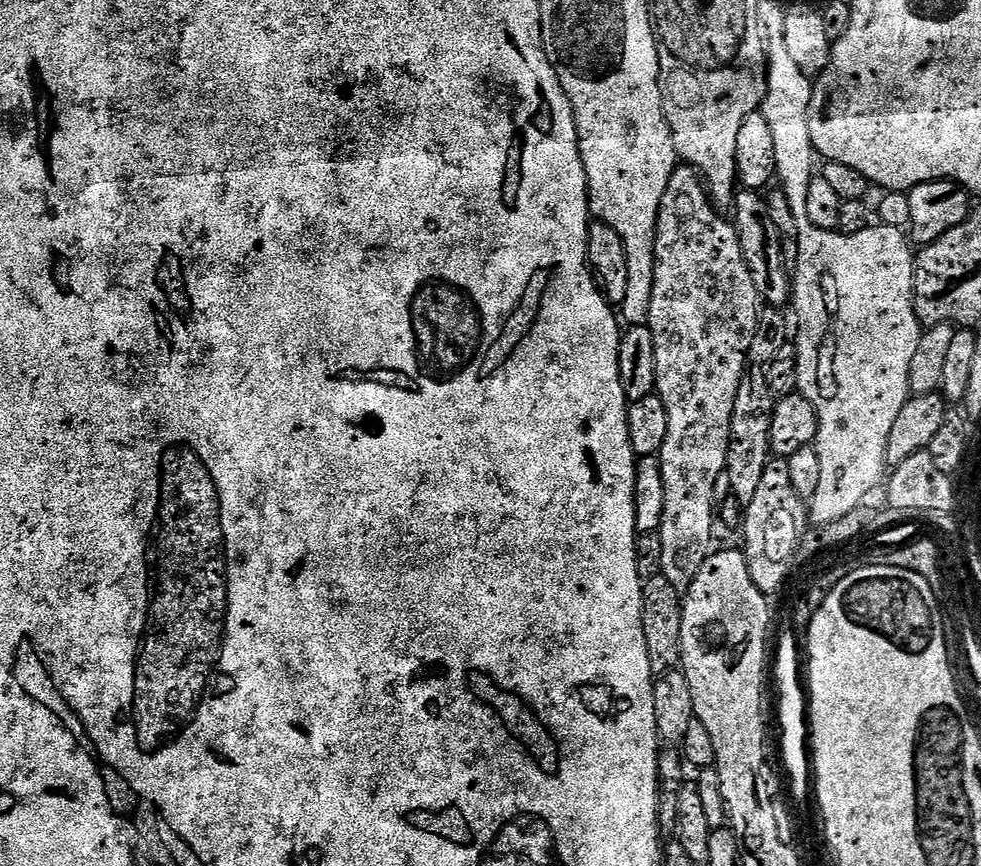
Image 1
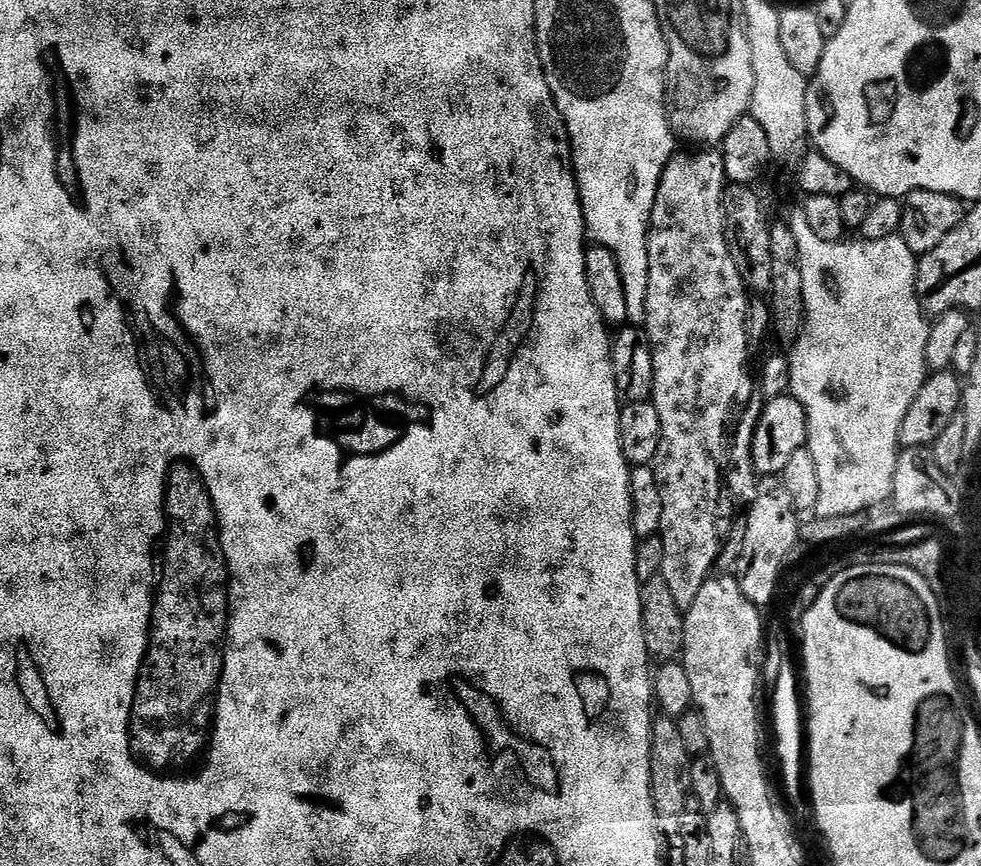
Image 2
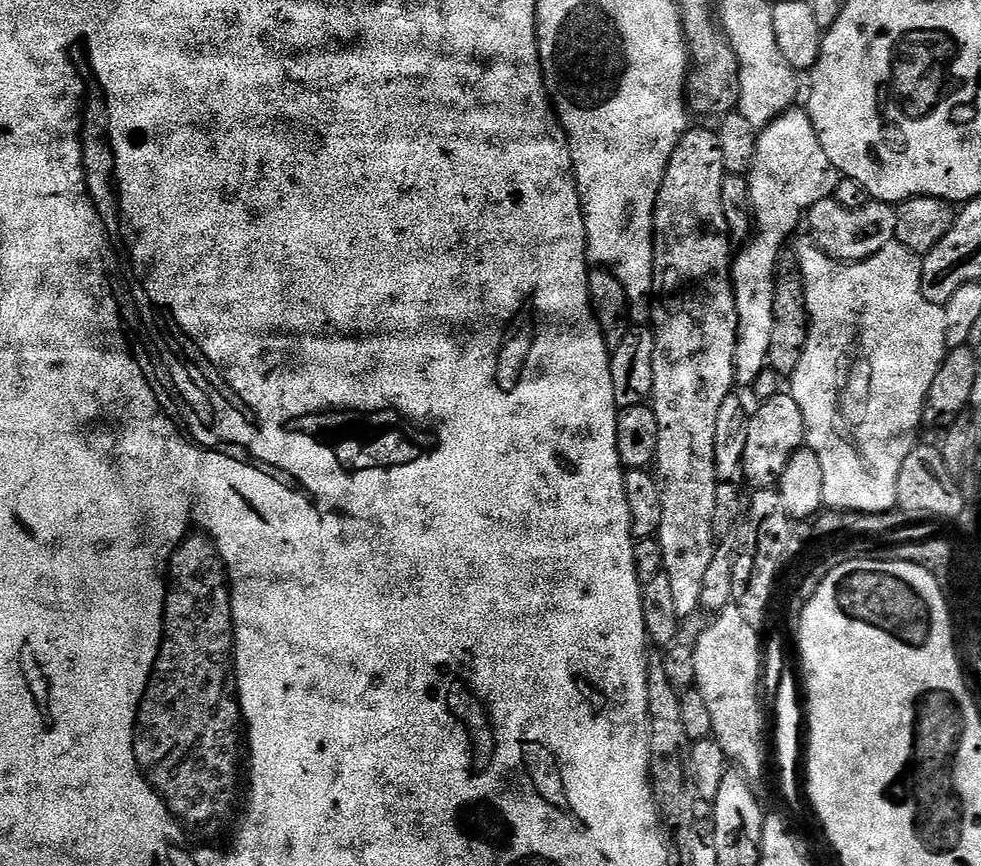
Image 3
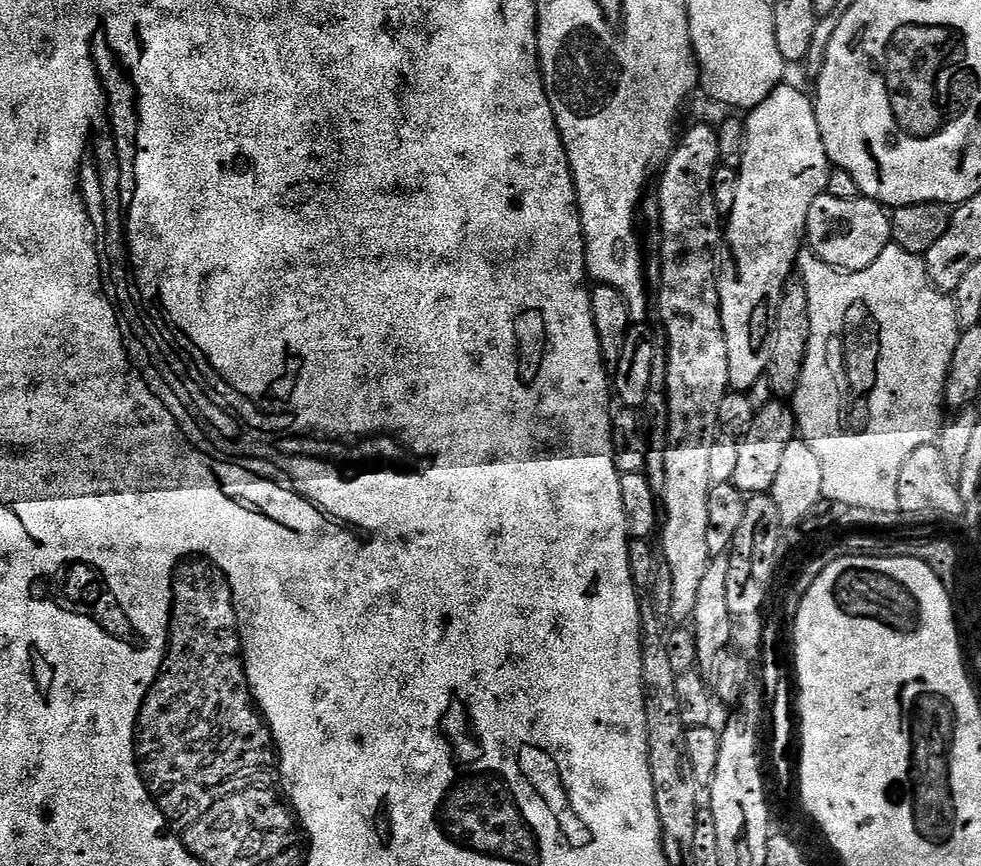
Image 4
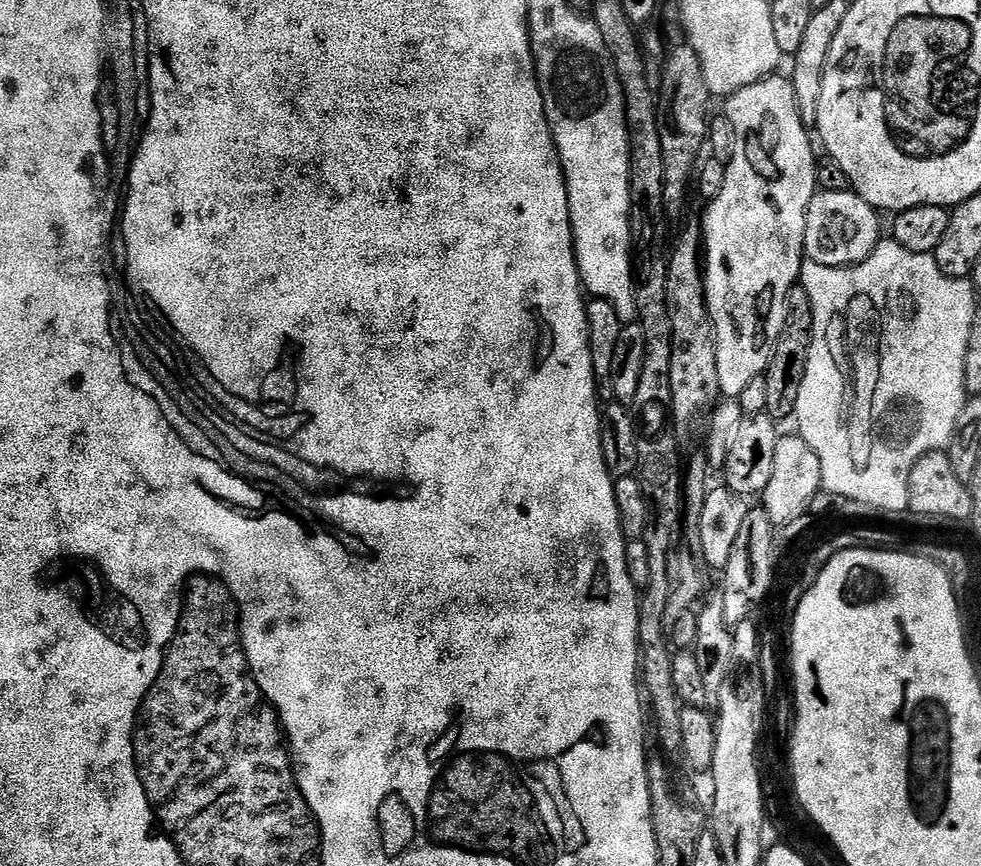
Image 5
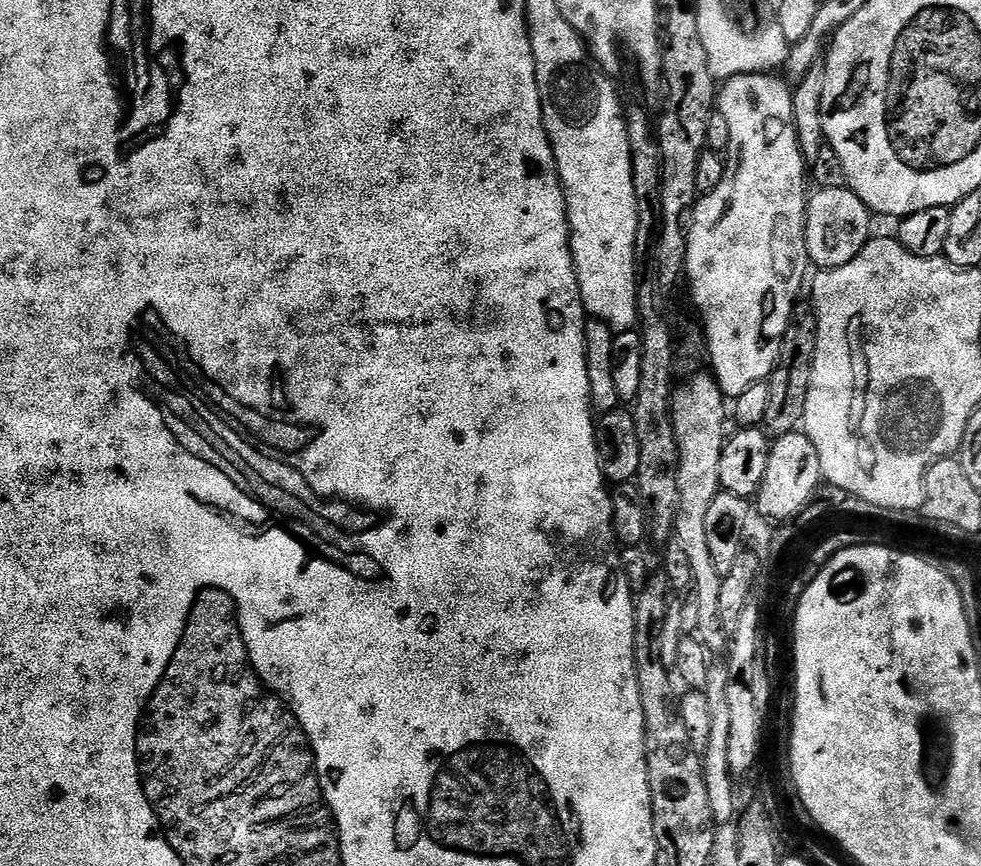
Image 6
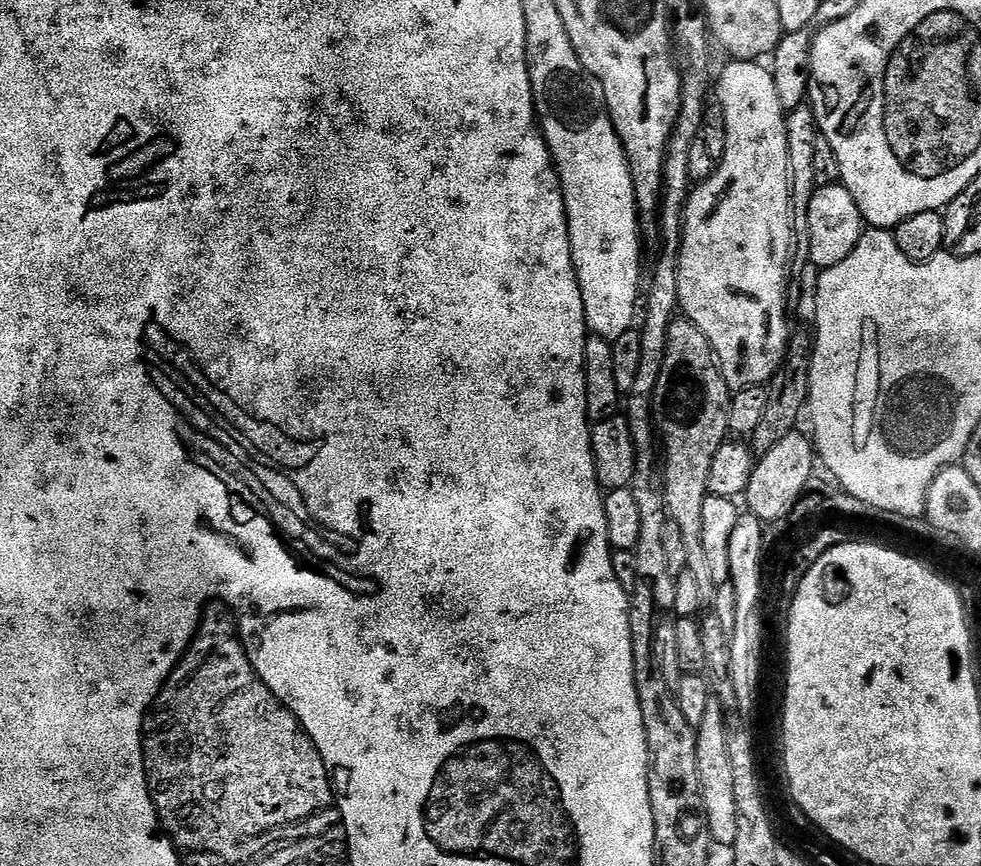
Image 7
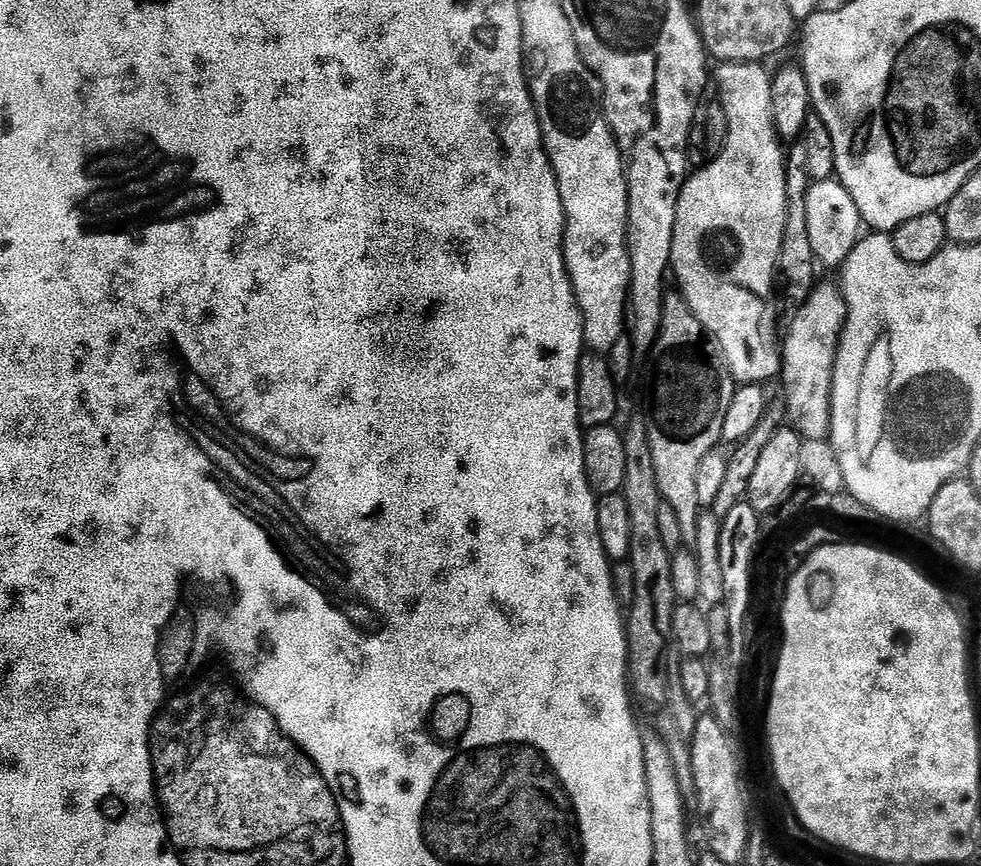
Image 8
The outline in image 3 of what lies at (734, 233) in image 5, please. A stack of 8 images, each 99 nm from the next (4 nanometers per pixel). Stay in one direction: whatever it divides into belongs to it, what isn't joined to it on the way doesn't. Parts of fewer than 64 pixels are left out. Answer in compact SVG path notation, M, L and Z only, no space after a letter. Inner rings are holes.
M793 106L783 112L777 120L759 129L756 137L756 157L752 163L752 171L748 173L748 189L754 231L750 239L735 253L732 262L732 289L738 310L738 334L736 335L736 384L751 386L754 378L762 374L768 363L770 354L770 338L774 334L774 278L776 263L780 253L785 251L788 239L793 239L792 231L801 227L806 210L813 208L818 202L835 197L836 187L842 178L836 167L826 158L826 150L822 150L822 142L818 142L818 134L812 125L812 119L803 107Z

